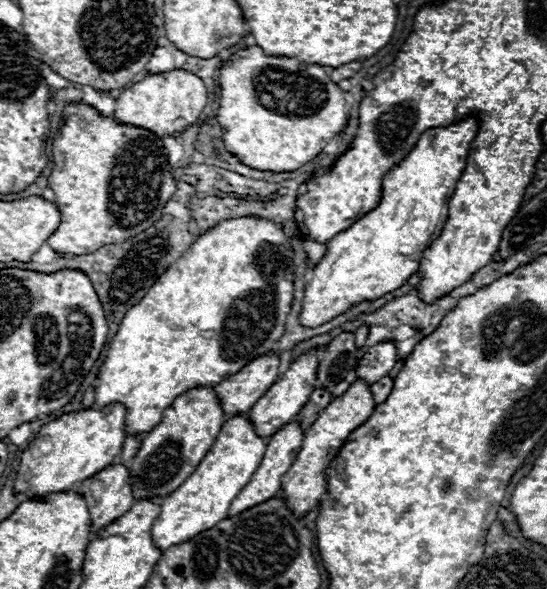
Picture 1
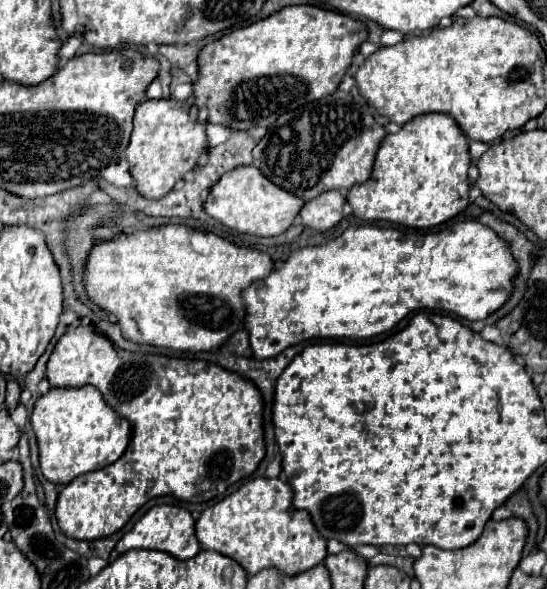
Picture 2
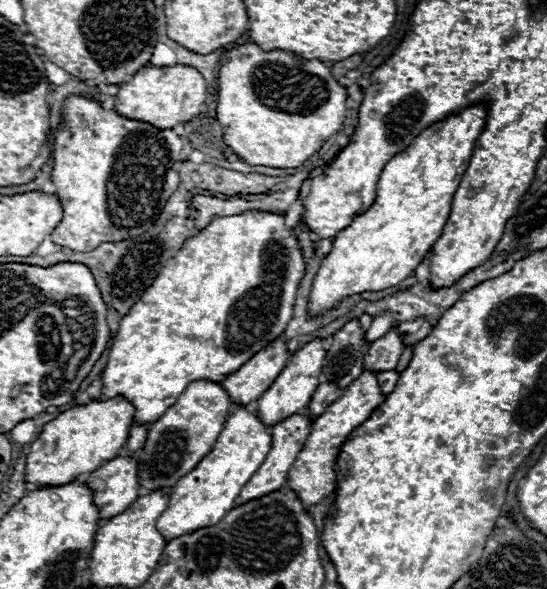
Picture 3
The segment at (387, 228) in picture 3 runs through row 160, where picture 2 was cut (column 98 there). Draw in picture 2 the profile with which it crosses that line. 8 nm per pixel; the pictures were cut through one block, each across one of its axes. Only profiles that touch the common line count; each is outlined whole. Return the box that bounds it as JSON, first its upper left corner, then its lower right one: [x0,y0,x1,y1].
[30,386,130,484]

